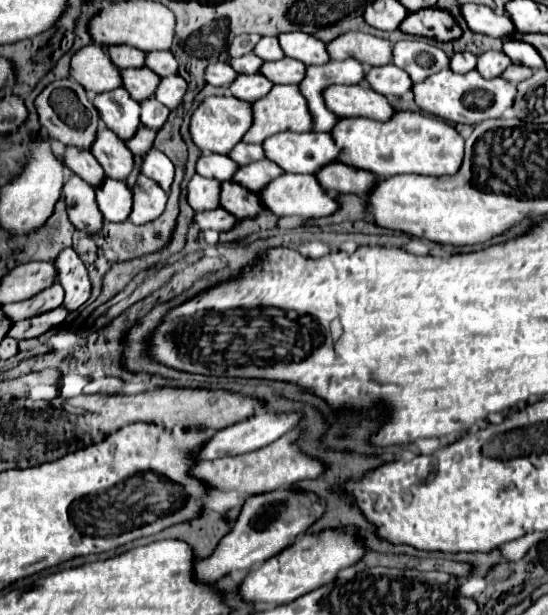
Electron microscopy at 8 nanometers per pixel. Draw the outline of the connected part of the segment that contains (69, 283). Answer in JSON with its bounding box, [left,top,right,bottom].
[56,248,92,312]

